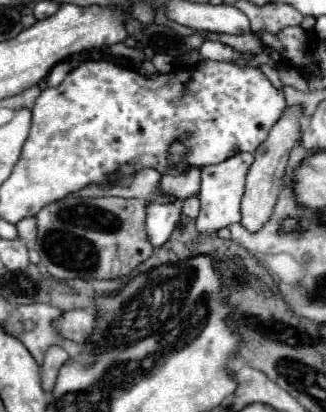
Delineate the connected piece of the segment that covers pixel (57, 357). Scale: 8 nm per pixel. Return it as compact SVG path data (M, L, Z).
M51 346L45 352L45 362L41 366L41 380L43 380L43 390L51 392L53 384L57 380L57 372L61 368L61 364L65 364L69 360L69 354L61 348L61 346Z

